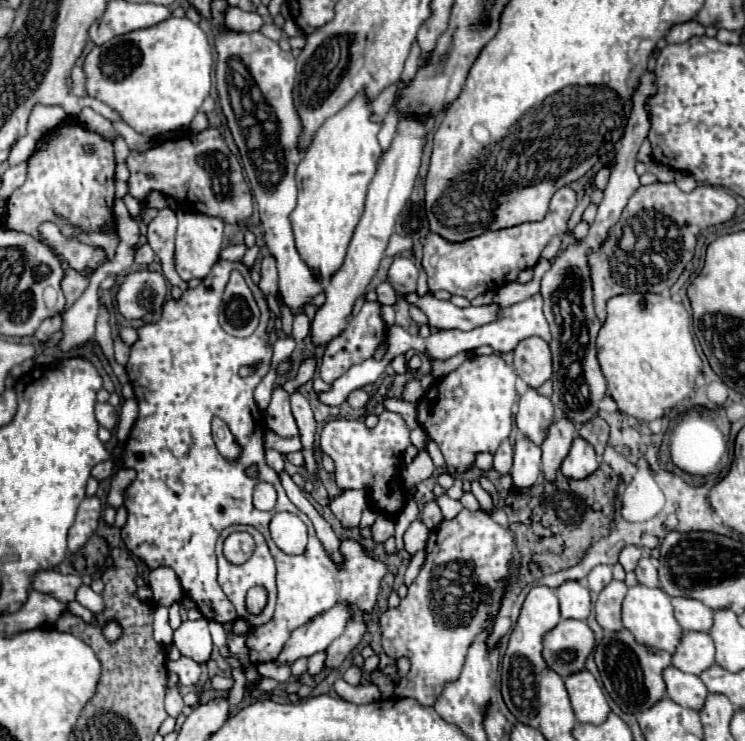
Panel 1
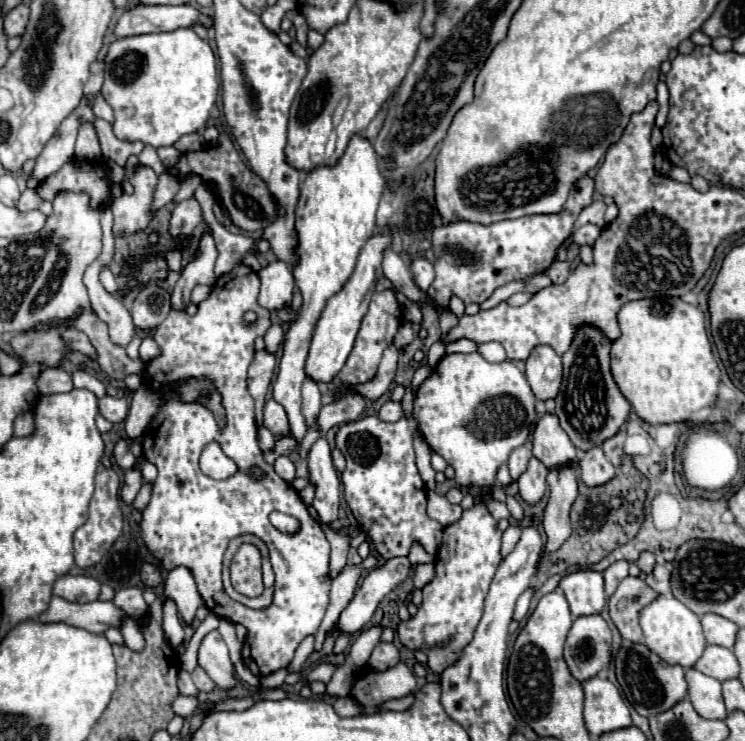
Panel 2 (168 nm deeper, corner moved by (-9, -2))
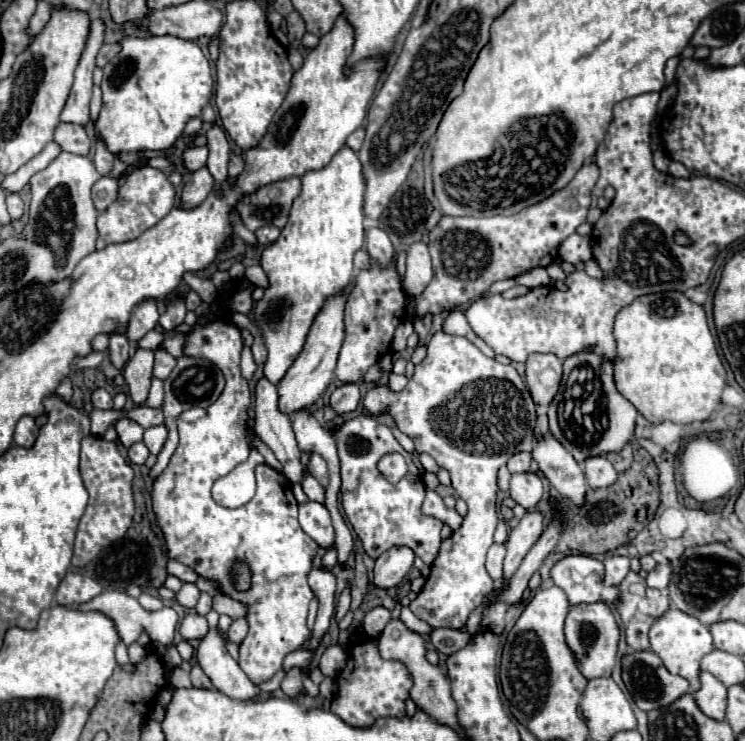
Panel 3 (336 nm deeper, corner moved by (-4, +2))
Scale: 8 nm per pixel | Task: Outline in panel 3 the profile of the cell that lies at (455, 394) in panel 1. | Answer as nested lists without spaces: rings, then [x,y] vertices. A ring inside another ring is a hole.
[[[437,331],[427,343],[427,357],[419,365],[415,365],[415,373],[409,379],[407,387],[403,391],[391,391],[389,387],[375,385],[373,389],[367,391],[363,405],[371,415],[389,413],[395,425],[399,427],[399,431],[411,437],[417,453],[429,453],[439,467],[445,467],[449,471],[453,489],[467,503],[469,511],[463,519],[463,525],[449,539],[441,543],[441,551],[431,565],[431,575],[425,587],[421,589],[417,599],[411,601],[409,605],[411,611],[429,625],[459,629],[465,625],[469,613],[477,605],[481,605],[483,597],[493,589],[493,579],[485,569],[485,555],[487,549],[493,545],[493,533],[499,521],[497,471],[515,453],[533,451],[535,419],[537,419],[535,403],[529,395],[525,381],[519,377],[513,365],[501,365],[499,361],[485,357],[467,337]]]

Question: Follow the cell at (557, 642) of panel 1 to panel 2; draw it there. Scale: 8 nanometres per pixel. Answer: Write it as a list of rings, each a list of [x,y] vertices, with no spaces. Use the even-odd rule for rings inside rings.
[[[600,615],[578,617],[568,631],[564,659],[570,673],[582,683],[610,663],[612,633]]]

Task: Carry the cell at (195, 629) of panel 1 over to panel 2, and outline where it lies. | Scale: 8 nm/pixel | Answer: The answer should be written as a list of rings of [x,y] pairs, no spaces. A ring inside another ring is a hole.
[[[216,629],[210,631],[202,639],[200,649],[198,649],[198,665],[222,689],[230,689],[236,683],[236,679],[232,675],[234,667],[232,667],[232,661],[228,657],[228,647]]]

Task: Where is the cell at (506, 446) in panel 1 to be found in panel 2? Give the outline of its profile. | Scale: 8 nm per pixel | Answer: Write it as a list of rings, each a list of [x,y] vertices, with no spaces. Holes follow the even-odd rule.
[[[516,447],[516,449],[510,453],[508,467],[510,467],[510,475],[512,475],[514,481],[526,471],[526,465],[528,465],[528,459],[530,459],[530,457],[532,457],[532,451],[528,451],[526,447]]]

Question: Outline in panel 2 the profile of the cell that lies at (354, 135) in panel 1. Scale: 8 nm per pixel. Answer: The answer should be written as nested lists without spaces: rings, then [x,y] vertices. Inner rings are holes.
[[[356,133],[344,155],[336,165],[320,165],[312,169],[300,191],[300,201],[296,207],[296,231],[298,231],[298,267],[292,269],[296,287],[302,293],[302,307],[298,319],[288,325],[284,355],[280,359],[280,371],[274,383],[274,399],[284,407],[290,423],[292,435],[302,441],[308,425],[302,415],[300,387],[306,377],[306,357],[310,347],[310,337],[314,323],[318,321],[326,301],[342,289],[354,271],[356,257],[364,247],[366,239],[376,227],[376,209],[384,191],[384,177],[380,173],[378,157],[372,143]]]

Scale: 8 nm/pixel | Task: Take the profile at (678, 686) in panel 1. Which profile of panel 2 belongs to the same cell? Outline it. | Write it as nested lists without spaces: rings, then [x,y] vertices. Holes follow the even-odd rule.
[[[686,669],[688,699],[692,701],[698,715],[704,719],[724,719],[726,707],[722,701],[720,681],[712,679],[696,669]]]

